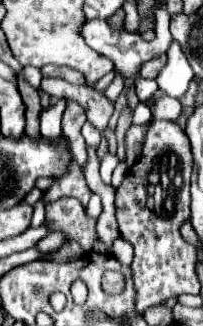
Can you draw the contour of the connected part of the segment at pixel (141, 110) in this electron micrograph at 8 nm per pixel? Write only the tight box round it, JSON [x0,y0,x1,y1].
[133,103,151,125]

